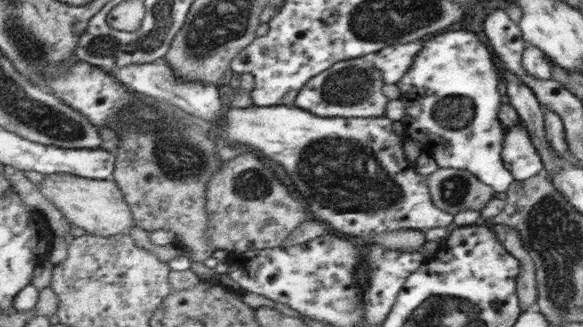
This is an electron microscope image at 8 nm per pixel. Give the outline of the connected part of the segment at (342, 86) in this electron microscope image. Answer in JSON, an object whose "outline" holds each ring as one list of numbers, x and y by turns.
{"outline":[[362,56,358,59,343,60,334,63,328,70,316,75,299,92,294,107,302,108,311,114,322,118,342,117,342,118,380,118,385,117,385,112,389,99,385,96,384,88,386,83,382,79,382,71,374,66,374,61,369,56]]}

